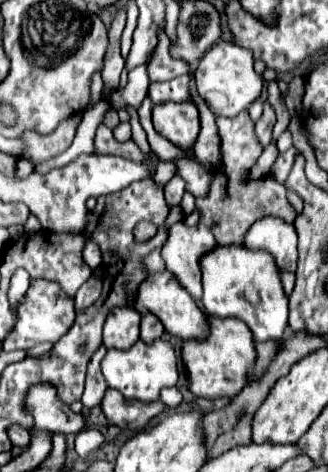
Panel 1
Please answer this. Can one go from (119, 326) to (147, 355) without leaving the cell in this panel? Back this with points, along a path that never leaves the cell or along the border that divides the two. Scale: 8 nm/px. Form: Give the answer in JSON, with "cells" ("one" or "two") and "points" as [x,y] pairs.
{"cells":"two","points":[[106,351],[111,351],[112,349],[127,351],[129,350],[129,348],[131,348],[131,346],[134,346],[140,339]]}

